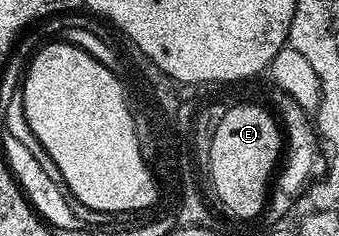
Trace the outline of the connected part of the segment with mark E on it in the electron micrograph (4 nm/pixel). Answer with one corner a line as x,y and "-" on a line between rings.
260,105
228,107
210,143
212,190
217,202
236,219
256,217
265,212
264,200
268,197
268,189
270,193
270,182
282,157
281,126
277,118
265,109

